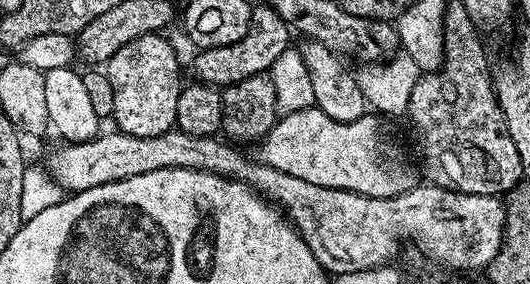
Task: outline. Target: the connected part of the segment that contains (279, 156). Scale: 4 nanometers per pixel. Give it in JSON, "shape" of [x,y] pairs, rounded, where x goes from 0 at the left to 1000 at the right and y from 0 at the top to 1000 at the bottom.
{"shape":[[[596,370],[528,401],[498,489],[487,493],[487,570],[530,595],[589,651],[651,665],[706,701],[749,694],[792,655],[794,602],[775,577],[757,507],[738,465],[740,423],[728,405],[691,398],[677,419],[645,433],[615,408]]]}

